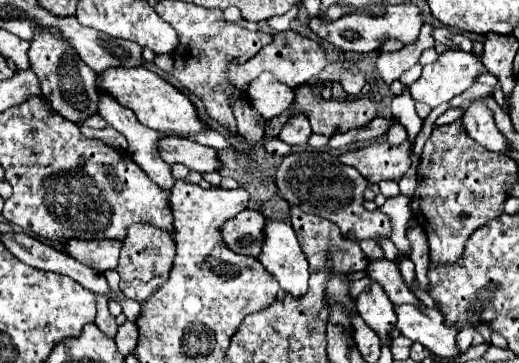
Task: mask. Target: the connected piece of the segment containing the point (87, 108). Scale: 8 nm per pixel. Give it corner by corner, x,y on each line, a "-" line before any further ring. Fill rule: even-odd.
36,29
36,35
30,43
30,65
36,77
40,79
40,91
52,109
72,123
84,123
88,117
96,115
98,109
98,91
96,91
96,73
78,59
76,51
60,39
56,29

